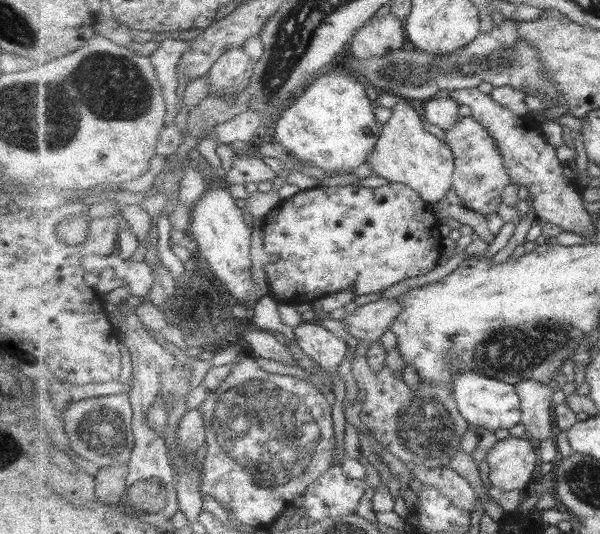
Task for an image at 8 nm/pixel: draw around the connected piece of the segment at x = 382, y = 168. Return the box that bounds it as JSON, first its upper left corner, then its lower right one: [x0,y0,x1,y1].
[367,98,455,205]

